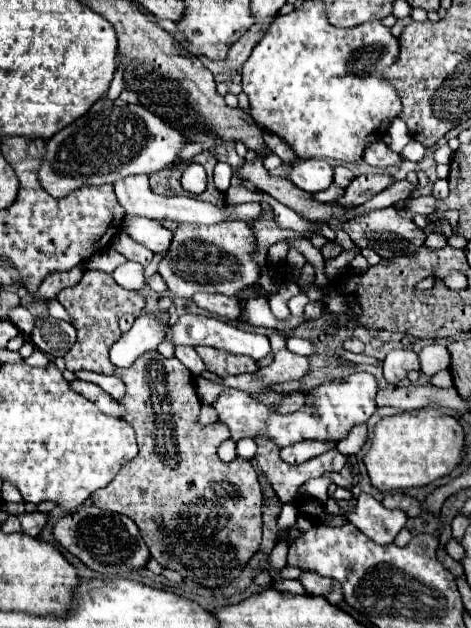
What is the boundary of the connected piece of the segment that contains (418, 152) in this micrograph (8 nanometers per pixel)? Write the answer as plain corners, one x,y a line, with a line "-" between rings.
411,140
401,154
403,154
403,158
407,158
407,160
419,162
419,160
425,156
425,148
423,148
423,144
419,144
417,140

